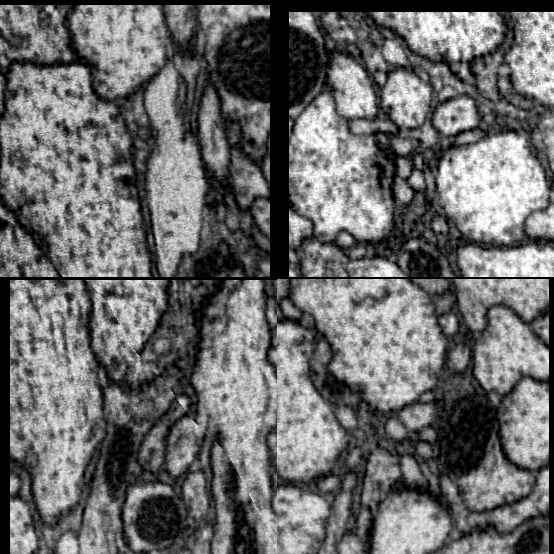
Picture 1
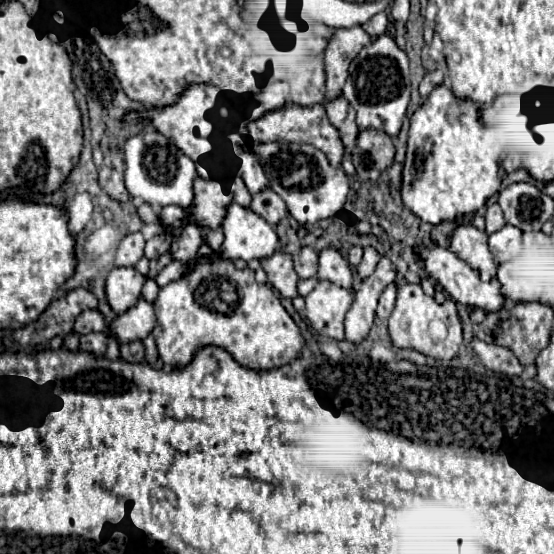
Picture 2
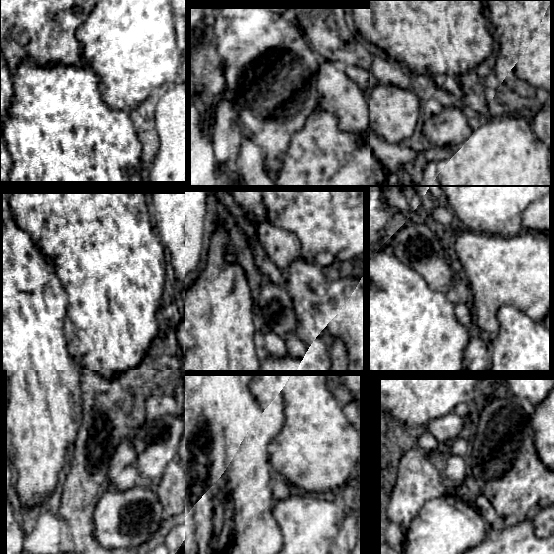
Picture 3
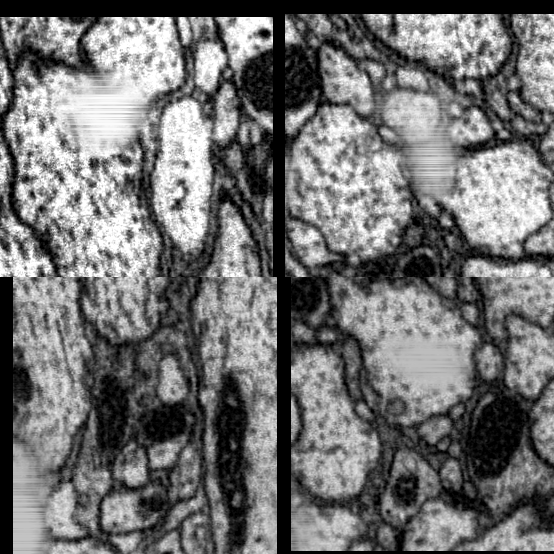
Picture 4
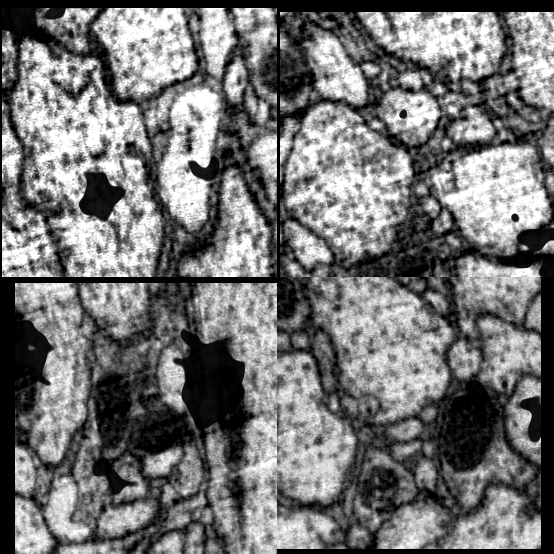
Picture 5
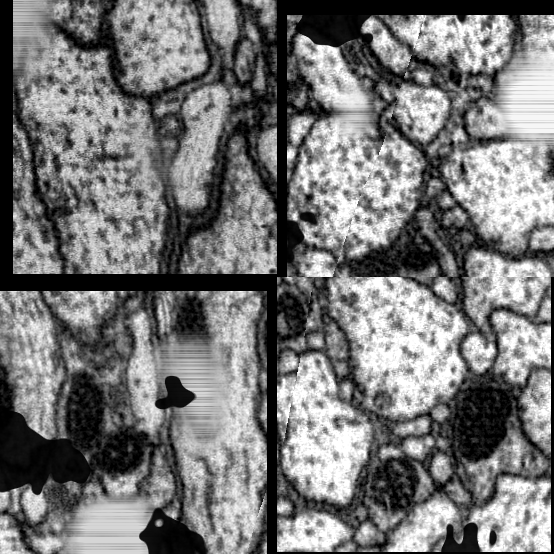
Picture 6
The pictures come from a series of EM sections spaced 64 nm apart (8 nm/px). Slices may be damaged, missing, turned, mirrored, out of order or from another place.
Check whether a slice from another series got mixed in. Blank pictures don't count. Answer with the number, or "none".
2

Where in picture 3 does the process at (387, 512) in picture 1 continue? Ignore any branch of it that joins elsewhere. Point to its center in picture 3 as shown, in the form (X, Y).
(445, 528)

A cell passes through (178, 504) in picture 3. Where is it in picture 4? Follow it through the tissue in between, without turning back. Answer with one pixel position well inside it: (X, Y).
(187, 477)

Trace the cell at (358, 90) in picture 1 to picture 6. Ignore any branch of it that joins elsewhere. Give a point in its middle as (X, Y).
(322, 63)

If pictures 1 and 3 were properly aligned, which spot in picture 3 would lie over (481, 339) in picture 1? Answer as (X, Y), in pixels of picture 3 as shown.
(497, 338)

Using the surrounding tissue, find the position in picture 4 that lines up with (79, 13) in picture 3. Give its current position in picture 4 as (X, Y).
(81, 23)

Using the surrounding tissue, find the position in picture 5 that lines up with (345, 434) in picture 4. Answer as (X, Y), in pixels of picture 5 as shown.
(318, 431)

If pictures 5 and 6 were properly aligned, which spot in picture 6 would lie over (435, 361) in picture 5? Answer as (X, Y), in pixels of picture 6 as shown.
(449, 355)

